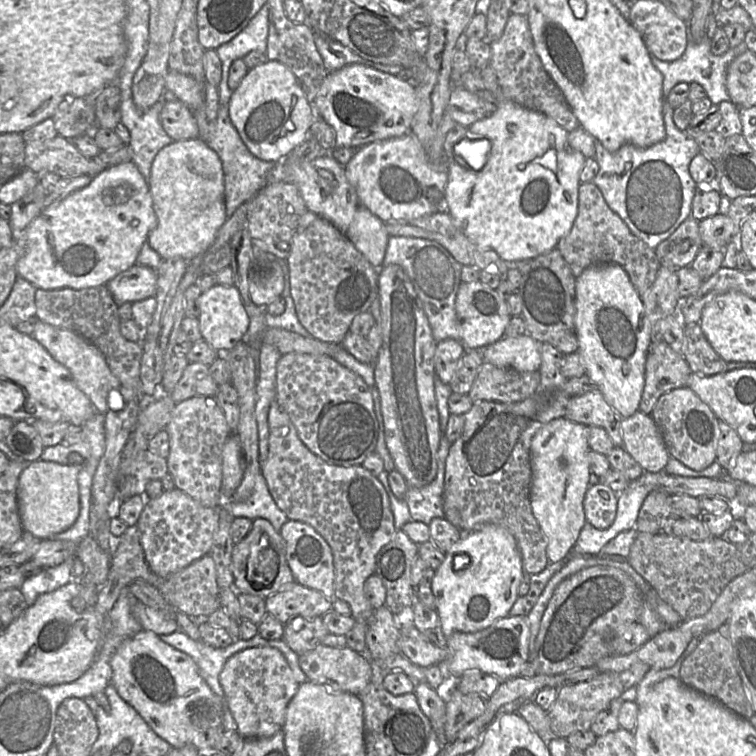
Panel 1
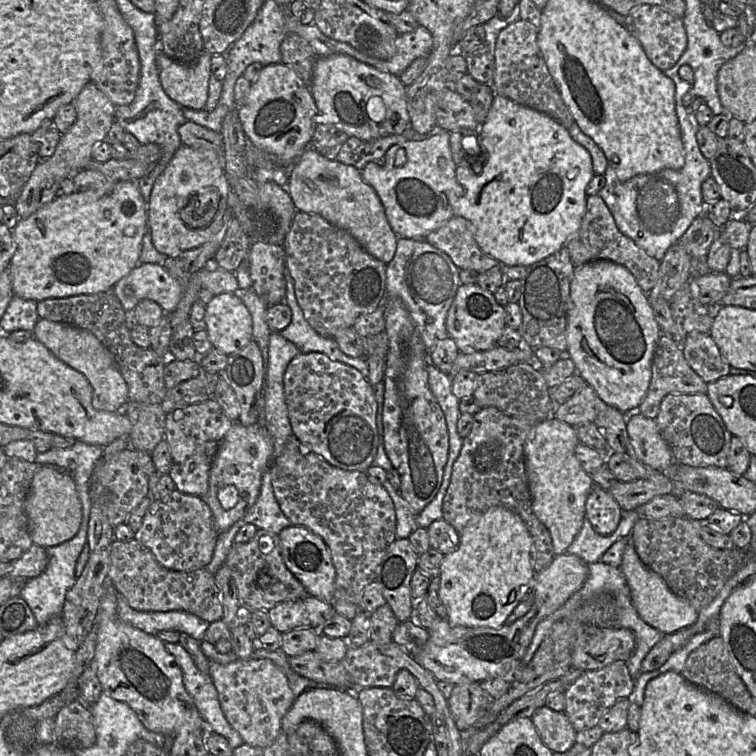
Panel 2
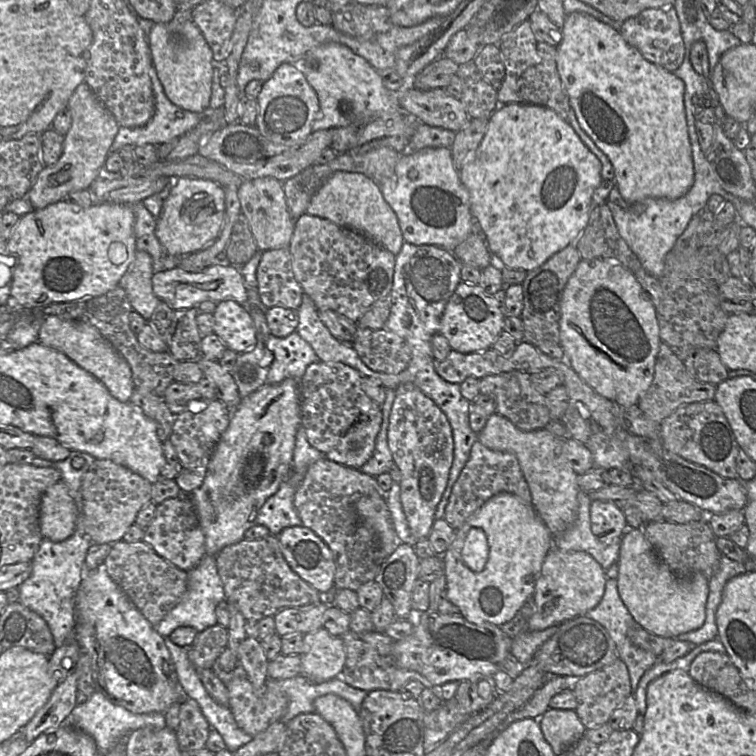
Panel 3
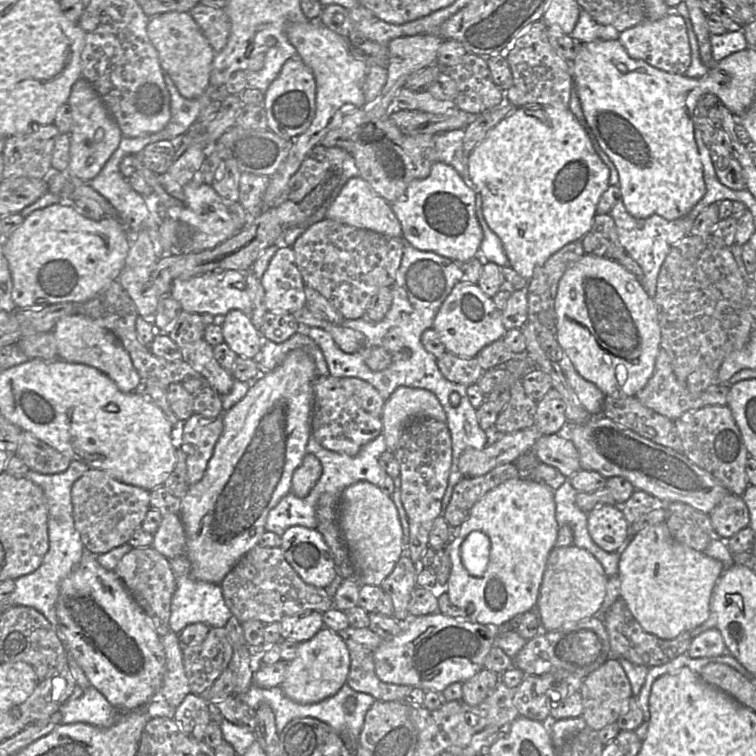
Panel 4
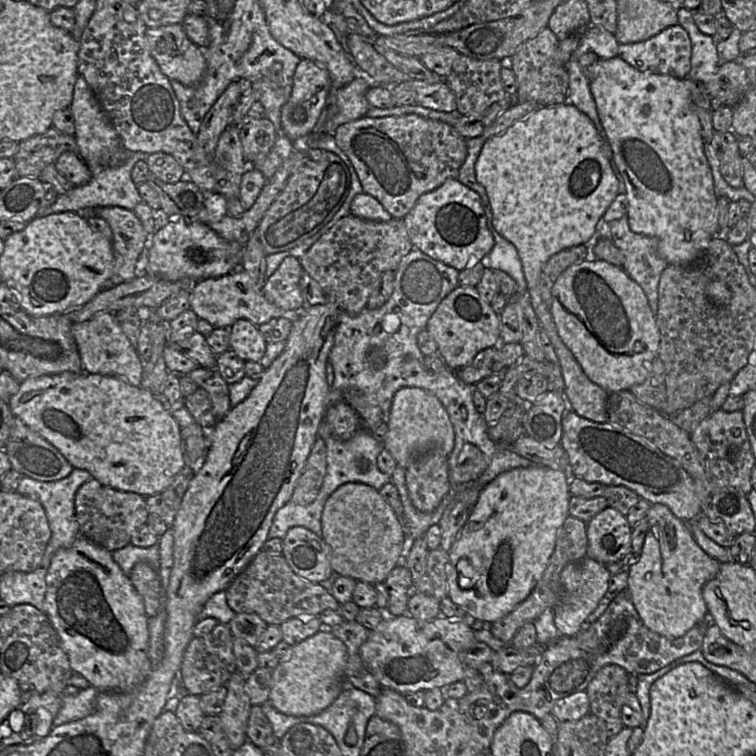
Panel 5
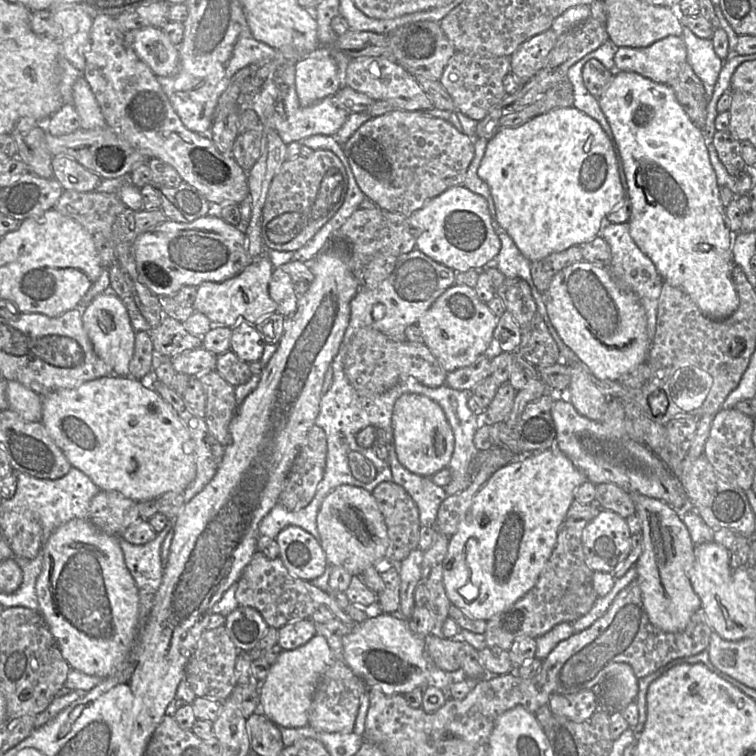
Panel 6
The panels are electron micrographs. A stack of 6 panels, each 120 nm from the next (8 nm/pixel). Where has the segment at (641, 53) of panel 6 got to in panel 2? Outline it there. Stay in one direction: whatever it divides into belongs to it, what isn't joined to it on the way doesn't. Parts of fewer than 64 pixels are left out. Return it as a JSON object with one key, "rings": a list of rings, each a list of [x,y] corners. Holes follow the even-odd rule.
{"rings":[[[642,4],[625,16],[626,29],[641,44],[648,59],[661,71],[672,68],[687,47],[683,20],[658,5]]]}

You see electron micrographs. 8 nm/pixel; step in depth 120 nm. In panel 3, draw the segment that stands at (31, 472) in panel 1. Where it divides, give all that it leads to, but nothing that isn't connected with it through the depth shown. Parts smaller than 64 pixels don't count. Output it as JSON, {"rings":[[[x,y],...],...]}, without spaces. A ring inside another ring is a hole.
{"rings":[[[58,481],[43,494],[39,510],[39,525],[43,539],[62,542],[75,531],[77,507],[68,486]]]}

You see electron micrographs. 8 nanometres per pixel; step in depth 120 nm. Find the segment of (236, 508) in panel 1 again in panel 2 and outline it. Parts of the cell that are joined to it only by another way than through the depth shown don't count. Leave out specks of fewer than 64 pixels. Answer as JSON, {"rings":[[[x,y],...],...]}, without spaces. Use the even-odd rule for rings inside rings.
{"rings":[[[268,470],[263,474],[256,502],[246,511],[242,521],[243,523],[252,523],[258,529],[266,529],[276,534],[291,525],[275,498]]]}

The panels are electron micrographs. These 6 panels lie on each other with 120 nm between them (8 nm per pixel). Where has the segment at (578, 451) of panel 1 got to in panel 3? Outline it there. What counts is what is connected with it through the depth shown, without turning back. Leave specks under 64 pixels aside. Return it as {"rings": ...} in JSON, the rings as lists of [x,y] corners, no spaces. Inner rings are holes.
{"rings":[[[498,413],[488,416],[487,423],[478,434],[478,440],[494,451],[513,453],[520,464],[532,496],[532,505],[552,535],[563,534],[573,525],[578,515],[577,495],[580,487],[578,475],[565,462],[561,453],[563,439],[545,428],[522,431]]]}

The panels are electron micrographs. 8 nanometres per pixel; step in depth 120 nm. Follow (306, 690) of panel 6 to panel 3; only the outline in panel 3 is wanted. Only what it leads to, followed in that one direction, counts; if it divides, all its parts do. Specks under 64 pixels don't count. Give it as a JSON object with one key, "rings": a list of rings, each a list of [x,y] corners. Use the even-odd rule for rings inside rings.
{"rings":[[[324,627],[304,634],[304,651],[301,658],[301,675],[314,683],[341,676],[346,654],[339,636],[331,635]]]}

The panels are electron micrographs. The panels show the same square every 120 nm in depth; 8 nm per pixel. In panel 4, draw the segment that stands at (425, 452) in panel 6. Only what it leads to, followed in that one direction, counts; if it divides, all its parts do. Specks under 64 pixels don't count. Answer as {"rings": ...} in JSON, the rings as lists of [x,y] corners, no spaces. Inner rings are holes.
{"rings":[[[398,387],[385,401],[381,414],[382,434],[388,451],[394,453],[406,425],[421,418],[447,421],[434,393],[421,388]]]}

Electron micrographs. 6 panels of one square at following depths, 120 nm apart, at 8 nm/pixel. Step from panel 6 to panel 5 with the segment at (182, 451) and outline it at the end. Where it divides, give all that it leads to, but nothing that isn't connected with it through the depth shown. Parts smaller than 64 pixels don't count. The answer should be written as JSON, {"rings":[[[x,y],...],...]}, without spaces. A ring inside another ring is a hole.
{"rings":[[[63,372],[27,378],[8,403],[12,413],[54,445],[74,468],[87,470],[101,484],[143,497],[161,494],[187,460],[178,422],[153,394],[109,375]]]}

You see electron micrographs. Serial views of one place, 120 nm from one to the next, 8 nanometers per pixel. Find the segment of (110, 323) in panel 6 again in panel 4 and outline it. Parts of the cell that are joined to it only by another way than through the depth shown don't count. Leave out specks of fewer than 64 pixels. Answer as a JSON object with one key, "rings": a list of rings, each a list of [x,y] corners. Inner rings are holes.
{"rings":[[[74,314],[58,320],[52,332],[56,339],[59,358],[100,370],[112,379],[123,393],[136,390],[141,377],[133,366],[129,353],[109,329],[86,315]]]}

